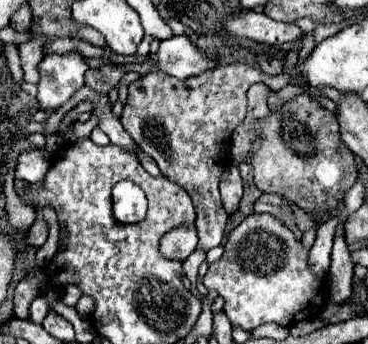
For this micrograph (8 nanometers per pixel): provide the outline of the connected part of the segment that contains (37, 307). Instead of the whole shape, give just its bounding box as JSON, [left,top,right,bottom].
[29,297,49,323]

